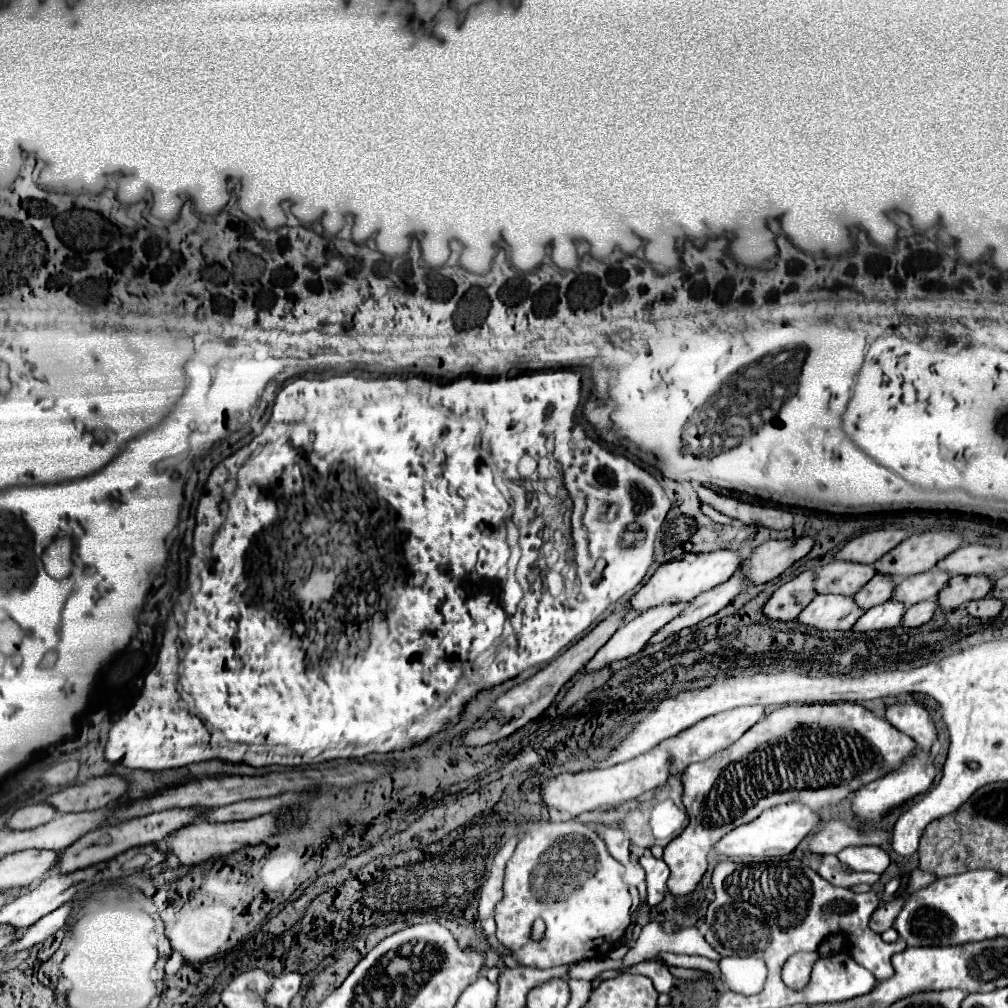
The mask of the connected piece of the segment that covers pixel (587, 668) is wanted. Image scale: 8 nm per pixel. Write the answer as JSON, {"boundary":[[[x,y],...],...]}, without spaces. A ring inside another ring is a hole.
{"boundary":[[[662,605],[660,609],[650,609],[648,613],[642,613],[640,617],[628,621],[626,625],[622,625],[606,645],[602,645],[598,649],[598,653],[592,657],[592,661],[588,661],[556,695],[556,701],[562,701],[564,695],[570,691],[570,687],[580,681],[586,673],[594,673],[600,671],[604,667],[608,667],[614,661],[626,659],[634,653],[638,653],[648,637],[652,637],[652,633],[656,633],[656,629],[660,629],[660,625],[666,625],[672,617],[676,617],[676,613],[680,613],[686,605]]]}

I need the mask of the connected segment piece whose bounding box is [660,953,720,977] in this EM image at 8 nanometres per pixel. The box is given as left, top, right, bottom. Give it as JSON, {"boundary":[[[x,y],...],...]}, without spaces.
{"boundary":[[[662,953],[660,959],[664,959],[670,965],[678,965],[678,967],[688,967],[688,969],[702,969],[708,971],[716,977],[720,977],[718,971],[718,963],[706,959],[706,957],[690,957],[690,955],[674,955],[674,953]]]}

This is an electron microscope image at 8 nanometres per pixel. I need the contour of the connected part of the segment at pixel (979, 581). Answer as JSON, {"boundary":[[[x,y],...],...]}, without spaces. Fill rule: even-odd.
{"boundary":[[[950,577],[948,585],[936,595],[936,605],[944,611],[956,611],[960,605],[984,599],[992,591],[988,577]]]}

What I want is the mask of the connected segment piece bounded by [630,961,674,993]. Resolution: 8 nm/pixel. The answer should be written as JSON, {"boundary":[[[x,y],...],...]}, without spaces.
{"boundary":[[[642,961],[642,963],[634,965],[630,969],[630,973],[640,973],[640,975],[650,977],[654,981],[654,987],[658,993],[668,993],[670,987],[674,985],[674,977],[670,975],[670,971],[656,961]]]}

